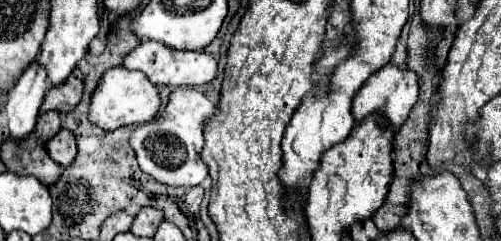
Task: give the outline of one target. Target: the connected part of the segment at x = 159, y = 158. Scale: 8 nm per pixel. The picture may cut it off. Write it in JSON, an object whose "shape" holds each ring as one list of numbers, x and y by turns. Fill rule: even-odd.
{"shape":[[177,88,169,96,167,108,149,124,141,124,131,132,131,146,143,172,169,186,197,186,209,176,209,168,201,160,205,132,205,94,193,88]]}

